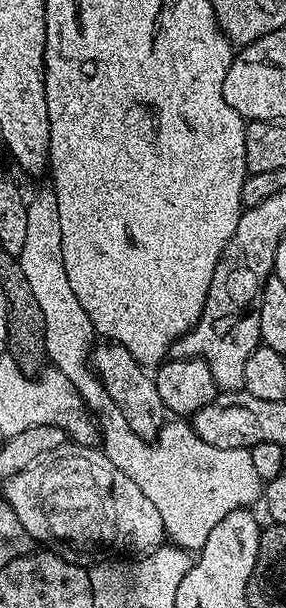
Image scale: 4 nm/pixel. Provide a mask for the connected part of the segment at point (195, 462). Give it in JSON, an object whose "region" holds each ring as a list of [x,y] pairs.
{"region":[[[49,179],[44,180],[43,183],[39,194],[27,201],[29,219],[25,234],[25,247],[21,247],[17,259],[21,263],[21,271],[25,271],[25,279],[29,279],[29,287],[33,287],[33,296],[37,298],[37,307],[41,307],[41,315],[45,315],[47,360],[54,368],[61,371],[61,375],[65,375],[65,379],[69,379],[69,383],[73,383],[73,387],[91,410],[99,426],[101,448],[109,459],[109,463],[113,463],[113,467],[125,471],[125,475],[129,475],[129,479],[133,479],[133,483],[137,483],[137,487],[141,487],[141,491],[145,491],[145,499],[149,499],[149,503],[153,503],[153,507],[157,507],[158,513],[161,514],[164,534],[170,540],[172,537],[181,548],[198,551],[203,548],[205,539],[209,539],[209,531],[213,531],[213,527],[217,527],[217,523],[221,523],[221,519],[225,519],[225,516],[237,509],[253,507],[262,500],[265,483],[254,468],[250,450],[214,447],[211,443],[205,443],[205,439],[201,439],[201,435],[197,435],[186,420],[168,420],[154,441],[141,439],[125,423],[125,415],[121,415],[121,411],[113,403],[109,391],[103,389],[102,383],[95,375],[95,370],[91,368],[90,359],[93,346],[97,341],[97,334],[89,315],[85,315],[85,307],[81,307],[73,287],[69,287],[69,275],[65,275],[65,263],[61,259],[61,215],[57,215],[55,184]]]}

